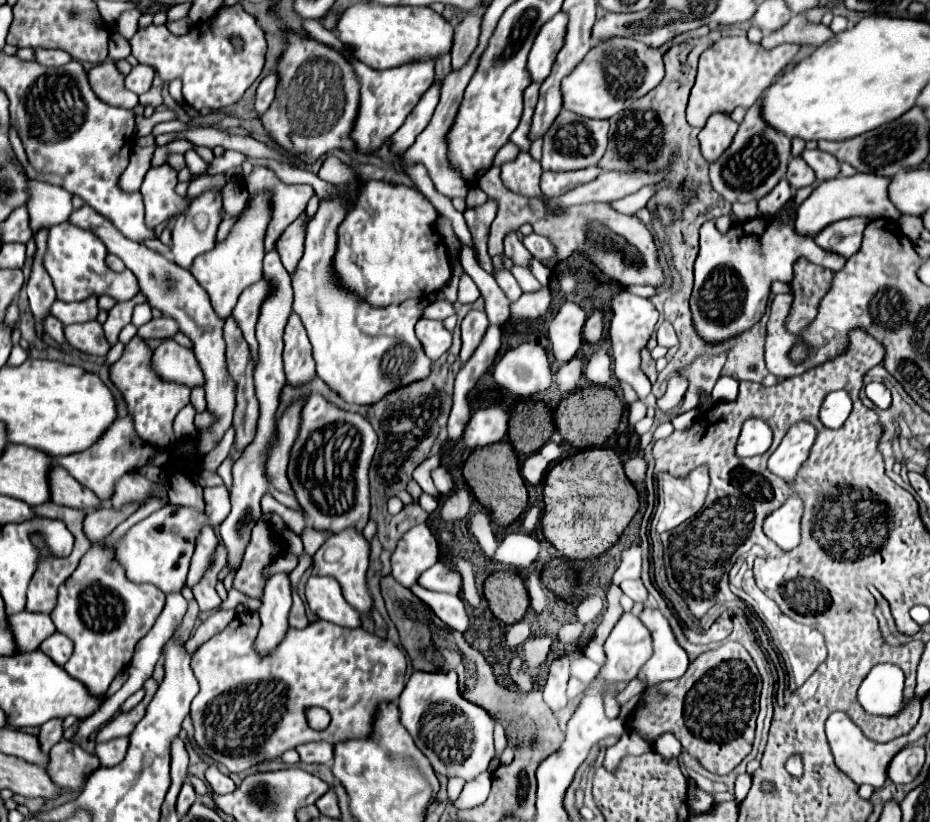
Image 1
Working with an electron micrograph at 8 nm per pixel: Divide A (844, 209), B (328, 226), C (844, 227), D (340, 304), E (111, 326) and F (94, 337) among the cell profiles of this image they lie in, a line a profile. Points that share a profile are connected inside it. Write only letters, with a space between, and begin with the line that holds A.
A
B D
C
E
F

